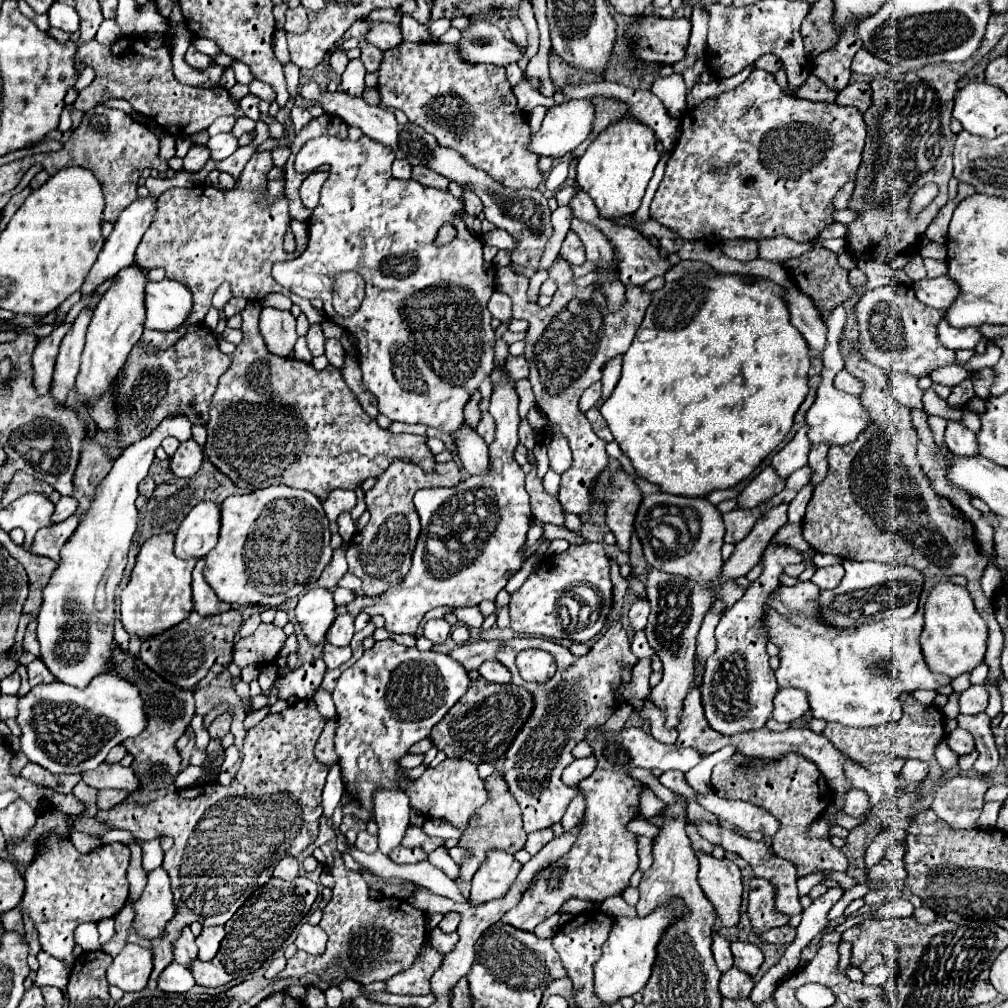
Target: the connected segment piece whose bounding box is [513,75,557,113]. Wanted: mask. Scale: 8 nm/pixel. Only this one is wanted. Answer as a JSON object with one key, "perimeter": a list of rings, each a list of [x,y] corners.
{"perimeter":[[[525,75],[513,88],[513,93],[517,99],[519,109],[524,113],[530,113],[533,108],[539,105],[545,106],[547,109],[557,106],[552,97],[546,97],[536,90]]]}

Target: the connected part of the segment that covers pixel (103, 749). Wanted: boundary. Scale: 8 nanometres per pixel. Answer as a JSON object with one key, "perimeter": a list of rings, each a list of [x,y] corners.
{"perimeter":[[[100,674],[84,690],[60,682],[32,688],[24,698],[20,698],[20,714],[16,716],[16,722],[22,728],[20,752],[24,752],[30,762],[44,766],[52,774],[72,774],[92,770],[102,764],[114,746],[122,744],[126,738],[138,736],[148,726],[148,716],[144,712],[144,698],[132,682],[116,674]]]}

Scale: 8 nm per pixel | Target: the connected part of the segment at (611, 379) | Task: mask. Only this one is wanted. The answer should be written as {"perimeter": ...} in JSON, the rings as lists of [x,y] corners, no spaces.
{"perimeter":[[[614,358],[610,364],[606,364],[604,376],[602,376],[602,386],[604,386],[604,390],[602,390],[602,398],[598,400],[598,404],[602,404],[604,400],[608,400],[608,396],[612,394],[614,384],[616,384],[618,378],[620,378],[620,368],[622,368],[620,358]]]}

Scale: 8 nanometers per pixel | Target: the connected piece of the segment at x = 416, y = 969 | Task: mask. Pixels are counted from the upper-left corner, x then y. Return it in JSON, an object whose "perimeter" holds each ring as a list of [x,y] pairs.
{"perimeter":[[[430,938],[422,944],[422,952],[412,964],[412,968],[392,976],[384,992],[388,994],[430,994],[430,978],[432,974],[442,966],[444,956],[436,952],[436,948],[430,944]]]}

